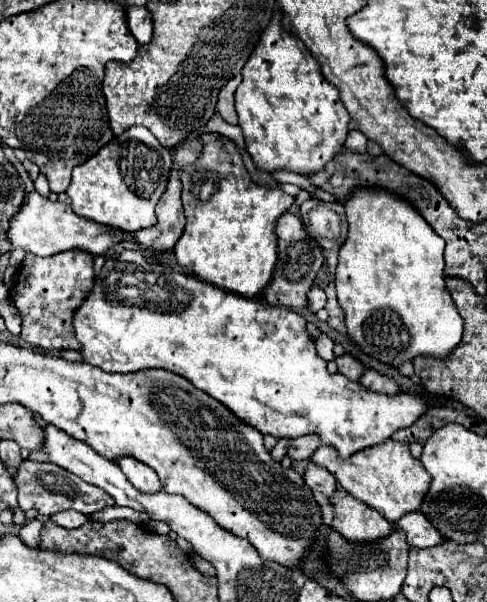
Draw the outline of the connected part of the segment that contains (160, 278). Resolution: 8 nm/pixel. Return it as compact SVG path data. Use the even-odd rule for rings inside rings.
M123 250L117 260L109 258L105 262L101 274L95 278L95 286L93 286L91 294L85 298L81 308L75 312L73 324L75 324L77 340L83 344L81 354L83 354L87 364L97 366L97 368L107 370L107 372L139 372L139 370L147 370L147 368L171 370L171 372L187 378L195 388L207 392L211 398L219 400L225 408L229 408L229 412L233 412L245 424L257 428L261 434L271 434L277 440L281 440L281 438L295 440L295 438L299 438L303 434L317 434L323 446L331 446L331 448L337 450L339 458L347 458L347 456L351 456L351 454L355 454L359 450L371 448L371 444L381 444L383 440L391 438L393 432L397 432L401 428L409 428L429 408L429 402L421 394L417 394L417 392L401 390L395 396L375 394L375 392L363 388L359 382L351 382L351 380L343 378L341 374L329 374L327 372L327 362L317 354L313 338L305 330L305 318L303 316L287 310L287 308L277 308L277 306L271 308L269 304L263 304L263 302L257 302L257 300L243 300L243 296L235 296L233 292L227 292L223 288L215 288L213 284L203 284L201 280L195 280L193 276L175 272L175 270L163 266L163 264L155 264L149 258L145 258L143 252L137 252L137 250ZM179 288L183 288L189 294L189 298L191 298L191 304L185 310L175 310L175 300L179 300Z

